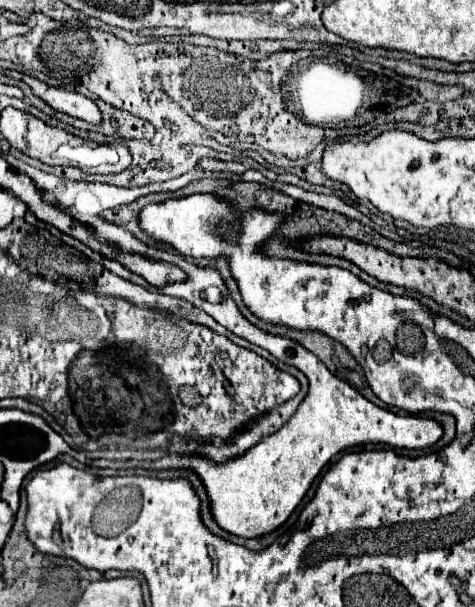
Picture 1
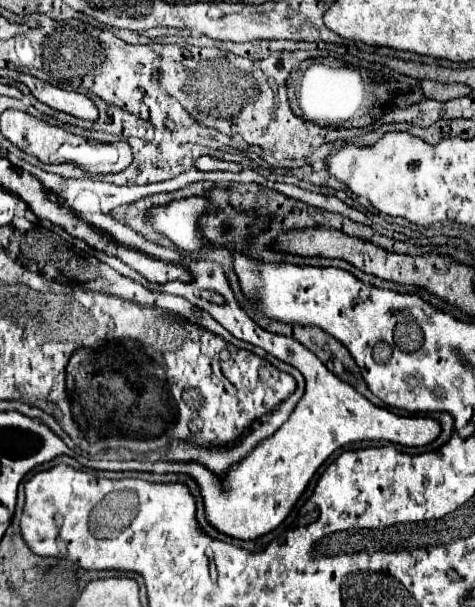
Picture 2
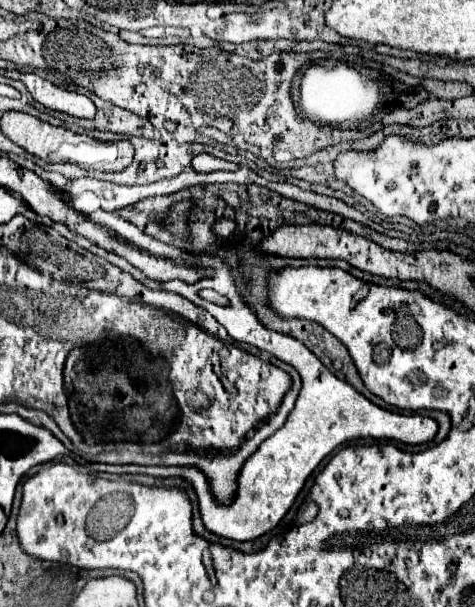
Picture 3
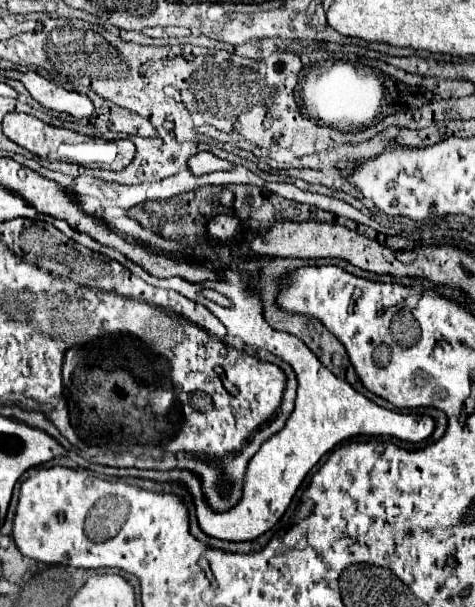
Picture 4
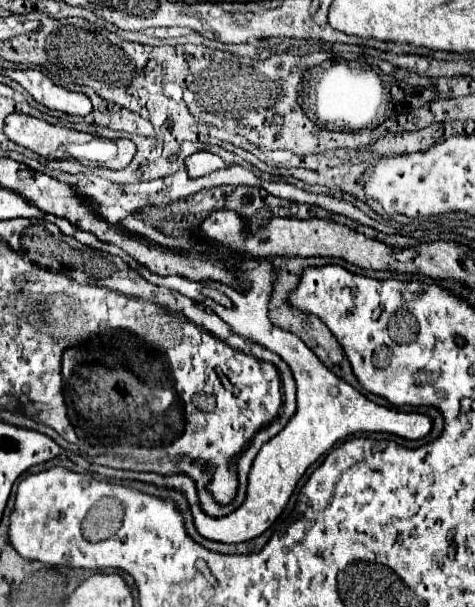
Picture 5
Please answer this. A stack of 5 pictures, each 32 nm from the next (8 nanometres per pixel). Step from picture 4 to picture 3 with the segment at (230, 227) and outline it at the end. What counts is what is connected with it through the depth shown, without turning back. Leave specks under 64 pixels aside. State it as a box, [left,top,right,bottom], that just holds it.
[212,218,236,238]

